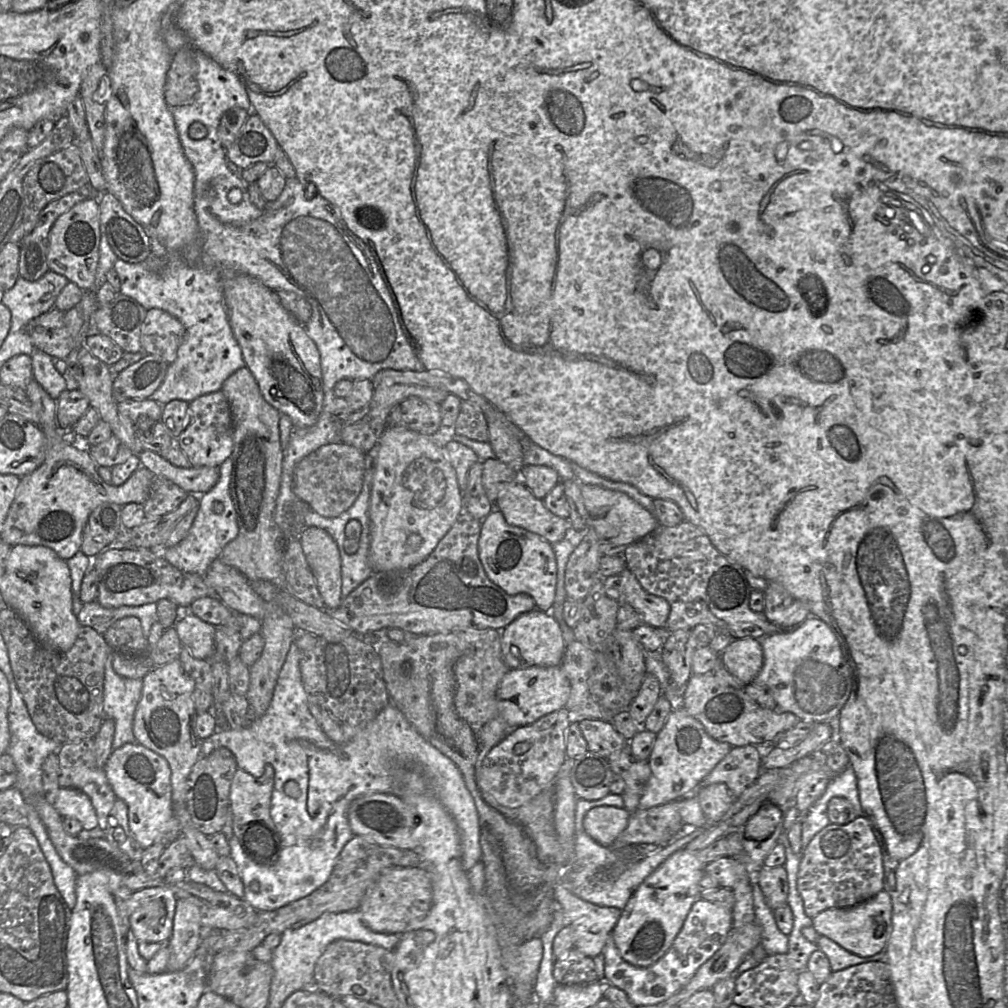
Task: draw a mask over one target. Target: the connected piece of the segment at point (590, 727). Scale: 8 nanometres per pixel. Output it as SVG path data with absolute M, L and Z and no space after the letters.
M584 719L578 724L587 742L588 752L596 753L607 759L612 753L623 751L627 746L627 740L610 722Z

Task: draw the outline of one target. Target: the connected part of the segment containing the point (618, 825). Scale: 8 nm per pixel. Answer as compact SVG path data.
M598 806L584 816L583 828L588 836L603 847L611 847L626 829L630 813L622 808Z

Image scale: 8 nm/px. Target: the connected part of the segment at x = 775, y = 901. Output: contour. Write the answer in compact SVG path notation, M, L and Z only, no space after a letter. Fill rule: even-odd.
M763 866L757 870L754 877L772 910L787 903L789 885L787 871L784 866Z

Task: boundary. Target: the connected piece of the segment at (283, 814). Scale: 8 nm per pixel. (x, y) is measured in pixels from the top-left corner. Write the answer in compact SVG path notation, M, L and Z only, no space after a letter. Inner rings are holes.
M293 642L279 673L270 705L262 716L246 728L218 728L201 743L201 756L207 756L217 748L227 748L234 754L237 767L254 777L261 777L266 765L274 769L270 813L281 839L281 853L277 862L271 866L257 864L244 852L235 835L228 839L230 856L244 884L243 899L257 911L273 911L321 887L330 877L341 850L354 835L347 817L351 802L359 796L376 792L397 795L398 778L409 770L418 770L427 778L432 791L454 819L462 847L462 868L468 871L480 863L482 850L479 817L474 799L456 764L426 741L391 702L349 742L336 743L331 740L309 710L301 678L300 659L301 650Z

